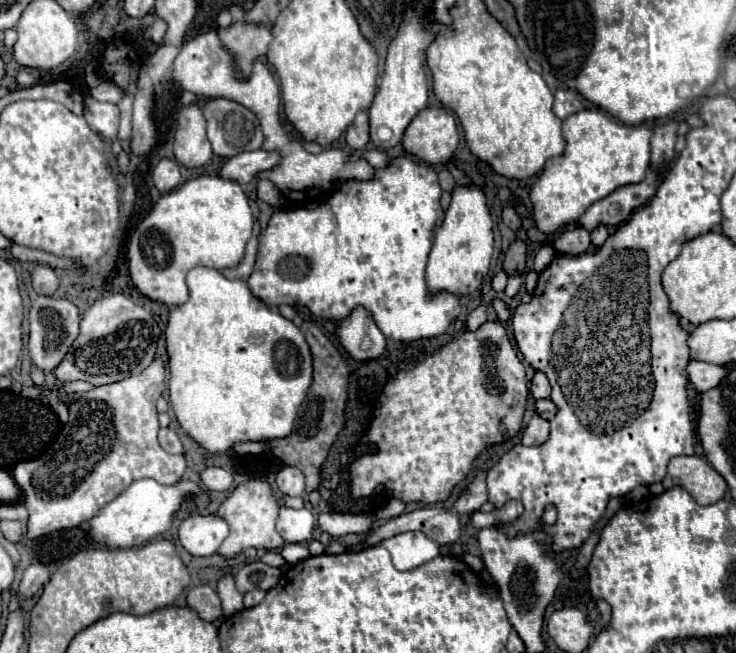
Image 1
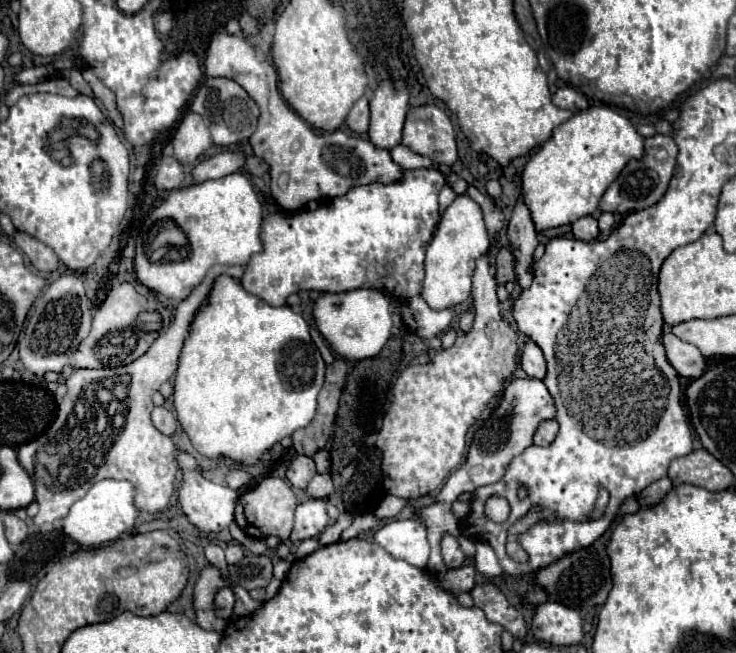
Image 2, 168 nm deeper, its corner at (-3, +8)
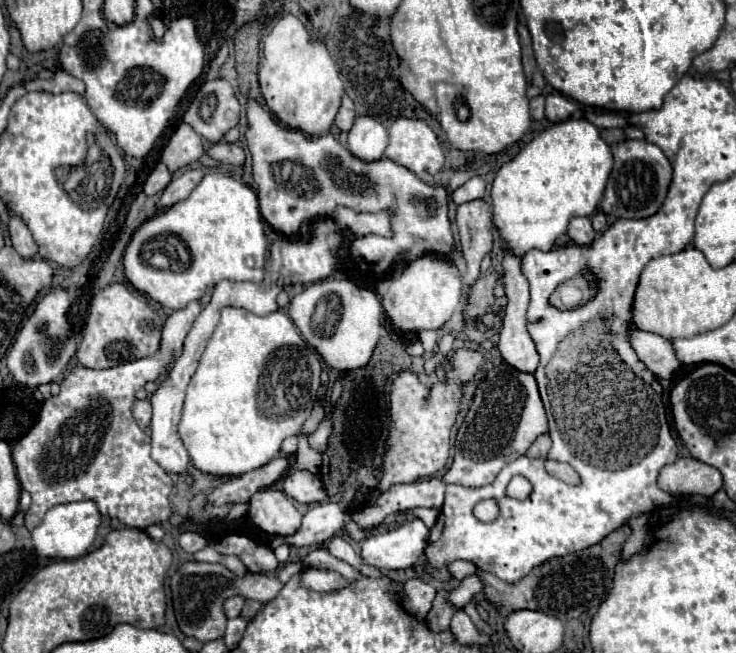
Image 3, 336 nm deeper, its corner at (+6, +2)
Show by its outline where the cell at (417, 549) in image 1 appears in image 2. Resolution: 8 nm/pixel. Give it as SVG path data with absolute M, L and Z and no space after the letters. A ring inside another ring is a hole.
M392 519L374 533L374 541L382 545L394 559L408 561L414 567L426 567L430 545L426 529L414 519Z

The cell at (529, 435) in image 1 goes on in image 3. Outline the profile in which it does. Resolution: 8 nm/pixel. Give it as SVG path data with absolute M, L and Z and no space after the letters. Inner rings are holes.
M545 433L545 435L539 435L539 437L533 441L533 445L529 447L529 451L527 451L525 455L527 455L527 457L539 457L539 459L545 459L549 447L551 447L551 439L549 439L549 435Z

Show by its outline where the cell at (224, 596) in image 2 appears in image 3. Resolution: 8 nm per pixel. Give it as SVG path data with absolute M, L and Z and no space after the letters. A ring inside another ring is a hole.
M229 597L225 603L223 603L223 611L225 615L231 619L231 617L237 617L241 613L241 607L243 607L243 599L241 597Z

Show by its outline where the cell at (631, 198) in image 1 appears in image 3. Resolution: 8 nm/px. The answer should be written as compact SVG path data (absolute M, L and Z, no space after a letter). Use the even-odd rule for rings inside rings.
M623 141L613 145L613 159L615 165L601 199L603 213L617 219L645 219L655 215L671 183L671 163L663 151L649 141Z

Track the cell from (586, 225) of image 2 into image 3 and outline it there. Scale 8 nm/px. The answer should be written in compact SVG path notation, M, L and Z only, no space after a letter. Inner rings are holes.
M573 217L569 221L569 229L567 235L577 243L577 245L587 245L595 239L595 231L591 227L591 219L589 217Z

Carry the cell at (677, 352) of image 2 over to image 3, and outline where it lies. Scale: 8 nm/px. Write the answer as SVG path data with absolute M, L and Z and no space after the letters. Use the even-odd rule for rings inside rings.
M631 329L631 343L639 359L661 379L673 379L675 371L681 367L671 341L661 335Z

